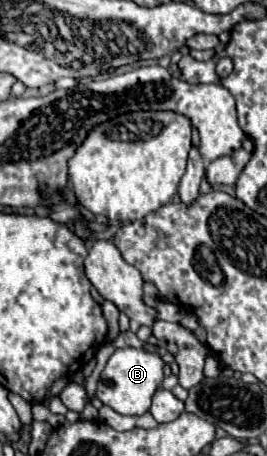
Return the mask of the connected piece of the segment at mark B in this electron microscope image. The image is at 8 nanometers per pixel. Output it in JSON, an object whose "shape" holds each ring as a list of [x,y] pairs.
{"shape":[[[115,349],[115,353],[109,357],[101,381],[97,385],[95,395],[101,399],[103,405],[109,405],[113,411],[121,415],[143,415],[151,407],[151,397],[157,391],[157,387],[163,381],[163,359],[147,349]]]}

